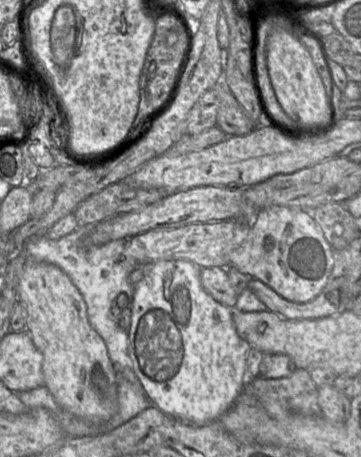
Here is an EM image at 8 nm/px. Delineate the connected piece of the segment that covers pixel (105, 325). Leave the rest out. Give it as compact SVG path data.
M79 226L70 234L51 240L46 235L34 236L24 247L28 261L45 262L59 267L71 279L83 296L91 326L104 340L111 361L119 374L131 382L140 382L133 370L133 363L128 353L129 333L110 318L110 309L118 295L127 294L132 298L134 285L129 280L130 273L139 265L132 258L124 256L126 240L118 239L101 246L87 246L85 236L92 226Z

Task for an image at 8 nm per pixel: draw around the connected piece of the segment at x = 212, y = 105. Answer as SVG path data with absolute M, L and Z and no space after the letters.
M207 90L196 101L185 122L185 134L198 134L217 126L218 100L215 90Z

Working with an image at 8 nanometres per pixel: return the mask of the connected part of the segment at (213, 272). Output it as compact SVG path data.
M202 268L200 280L203 288L216 301L231 309L235 309L239 295L230 284L226 268Z

